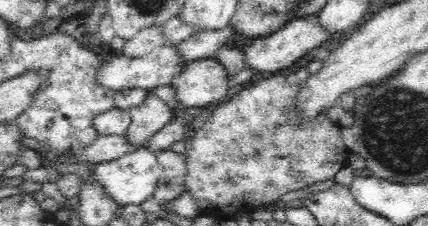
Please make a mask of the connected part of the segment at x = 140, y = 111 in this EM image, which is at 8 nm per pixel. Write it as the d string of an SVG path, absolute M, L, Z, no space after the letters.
M149 91L143 103L129 111L132 121L124 136L134 151L146 147L148 141L172 119L173 109Z

